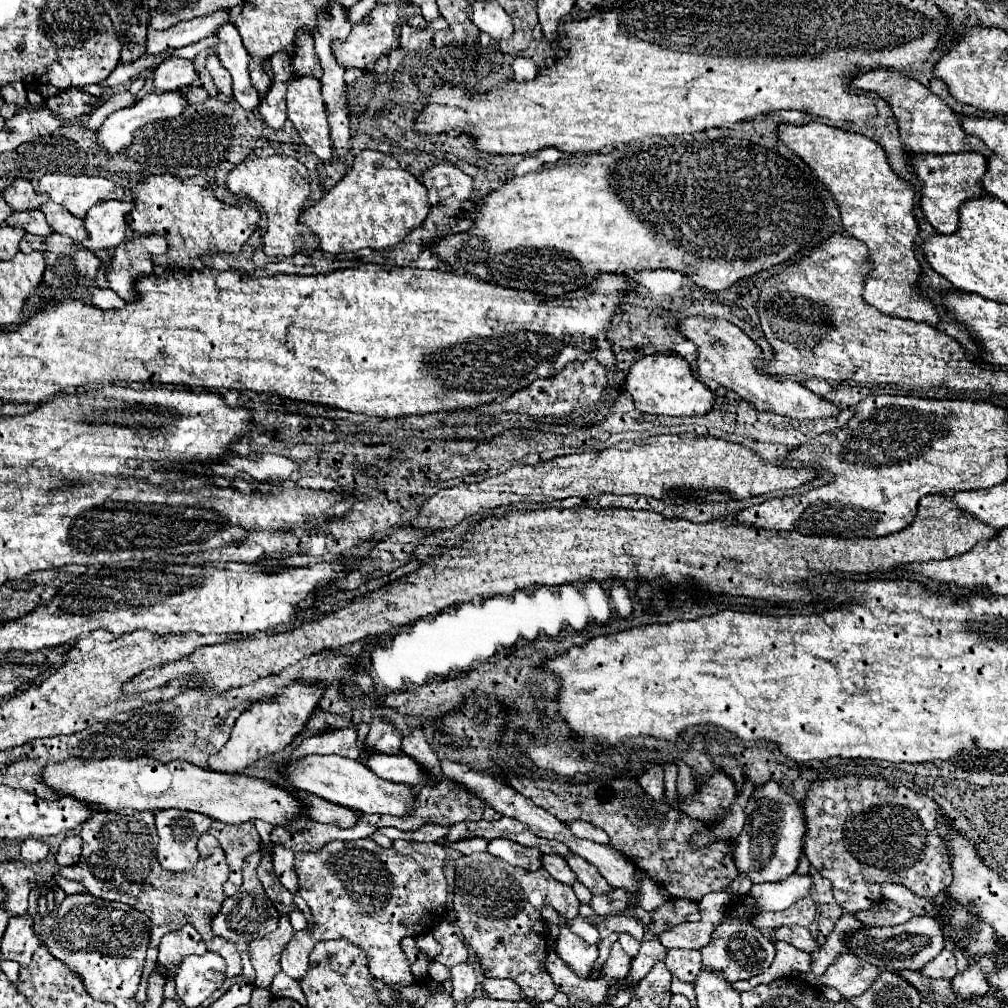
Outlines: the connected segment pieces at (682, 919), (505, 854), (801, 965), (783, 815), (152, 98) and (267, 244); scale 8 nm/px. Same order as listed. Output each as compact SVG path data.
M669 900L667 904L663 904L661 908L657 908L655 912L645 912L643 908L633 908L631 914L647 928L647 932L651 932L655 938L659 938L663 932L675 928L677 924L685 924L687 916L697 912L697 904L689 902L689 900Z
M497 838L497 840L489 842L487 852L509 862L511 866L521 868L521 870L535 872L541 868L541 856L543 854L537 848L527 848L527 846L521 846L517 842L505 840L505 838Z
M777 942L775 944L779 948L779 954L777 958L773 960L773 964L769 966L769 970L765 970L763 974L759 976L753 976L749 980L741 980L741 982L735 982L733 986L743 992L743 990L753 990L755 986L759 984L769 984L773 980L779 980L779 978L785 978L793 972L801 972L805 974L809 970L809 954L805 954L803 950L797 950L793 948L791 944L785 944L785 942Z
M767 782L763 788L755 790L745 806L745 826L735 840L733 862L737 862L737 872L745 874L753 884L779 882L797 870L799 858L803 854L803 834L805 816L799 802L785 794L777 782Z
M177 90L177 92L153 92L149 96L143 96L141 100L137 100L133 106L127 106L127 108L121 108L113 114L109 114L103 122L103 126L97 130L97 144L101 148L105 148L111 156L119 154L121 150L125 150L129 144L133 144L133 134L137 128L141 126L147 126L147 124L153 124L153 122L165 122L165 120L173 120L177 116L183 114L183 110L187 108L187 96L185 92Z
M269 156L269 158L247 158L227 176L227 188L241 200L251 200L267 216L267 232L263 234L263 250L269 258L287 258L295 252L313 254L319 250L319 238L309 226L299 222L305 200L311 194L309 170L291 156Z

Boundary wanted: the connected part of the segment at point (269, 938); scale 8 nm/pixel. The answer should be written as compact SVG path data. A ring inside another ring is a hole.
M283 914L279 918L279 926L273 934L267 934L265 938L259 938L259 940L253 940L249 944L251 948L251 964L257 972L257 980L255 984L261 986L261 988L269 988L271 986L271 980L275 978L275 974L281 972L281 966L279 966L279 958L281 958L281 952L285 950L285 946L289 944L289 940L293 938L295 930L289 922L289 916Z

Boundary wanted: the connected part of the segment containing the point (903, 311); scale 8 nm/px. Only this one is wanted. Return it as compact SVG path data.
M809 122L803 126L779 126L779 138L811 164L813 174L833 192L841 210L845 230L867 244L873 260L873 272L865 282L863 298L887 316L897 316L929 326L939 324L935 304L921 292L921 264L915 258L915 238L919 222L915 220L915 188L901 176L893 174L885 150L863 134L831 128L823 122Z

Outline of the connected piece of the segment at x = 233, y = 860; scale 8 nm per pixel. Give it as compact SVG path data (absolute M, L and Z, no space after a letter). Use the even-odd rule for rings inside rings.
M215 820L209 828L209 834L221 842L225 856L229 860L231 874L229 874L229 880L225 882L223 890L227 896L233 896L241 886L241 864L243 864L243 860L249 854L253 854L253 850L261 848L259 832L255 830L253 822L231 826L231 824L223 824L223 822Z

